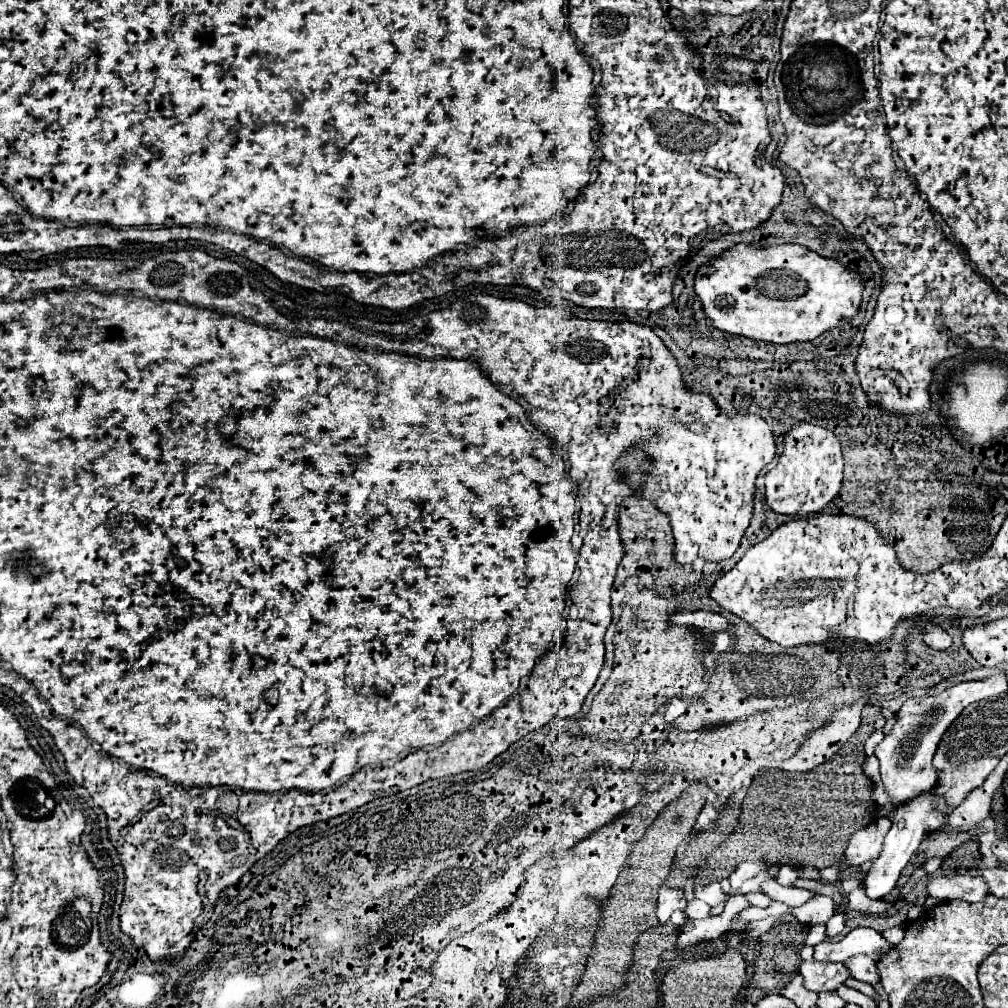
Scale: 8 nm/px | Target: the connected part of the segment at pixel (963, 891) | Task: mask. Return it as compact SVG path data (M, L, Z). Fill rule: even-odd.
M962 874L932 876L926 890L930 898L936 898L940 902L952 898L960 898L966 902L980 902L988 894L988 888L984 888L984 882L980 878L962 876Z

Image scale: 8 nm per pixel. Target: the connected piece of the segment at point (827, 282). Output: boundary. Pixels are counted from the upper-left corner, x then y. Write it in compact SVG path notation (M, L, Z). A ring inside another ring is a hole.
M738 244L698 270L694 290L716 328L752 340L790 344L810 342L850 322L860 310L864 278L858 270L818 256L800 244L772 248Z

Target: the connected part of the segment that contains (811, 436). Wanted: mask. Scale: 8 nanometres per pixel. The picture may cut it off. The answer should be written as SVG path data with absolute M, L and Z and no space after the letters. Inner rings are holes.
M796 424L784 440L784 452L778 466L766 474L766 504L788 516L808 516L820 512L842 486L842 454L836 436L814 424Z

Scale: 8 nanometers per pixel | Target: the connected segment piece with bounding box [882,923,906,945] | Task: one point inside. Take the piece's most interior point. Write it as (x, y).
(894, 935)

